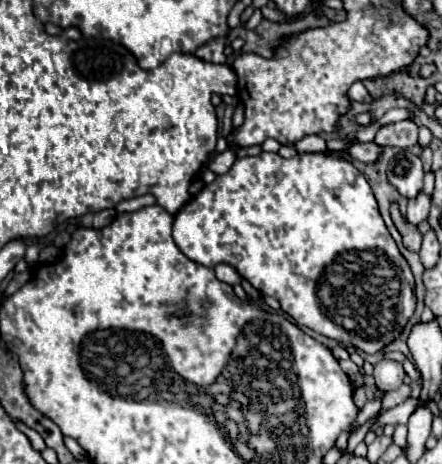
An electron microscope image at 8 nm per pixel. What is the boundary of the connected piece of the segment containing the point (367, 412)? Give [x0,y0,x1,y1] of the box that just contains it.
[353,397,381,429]

